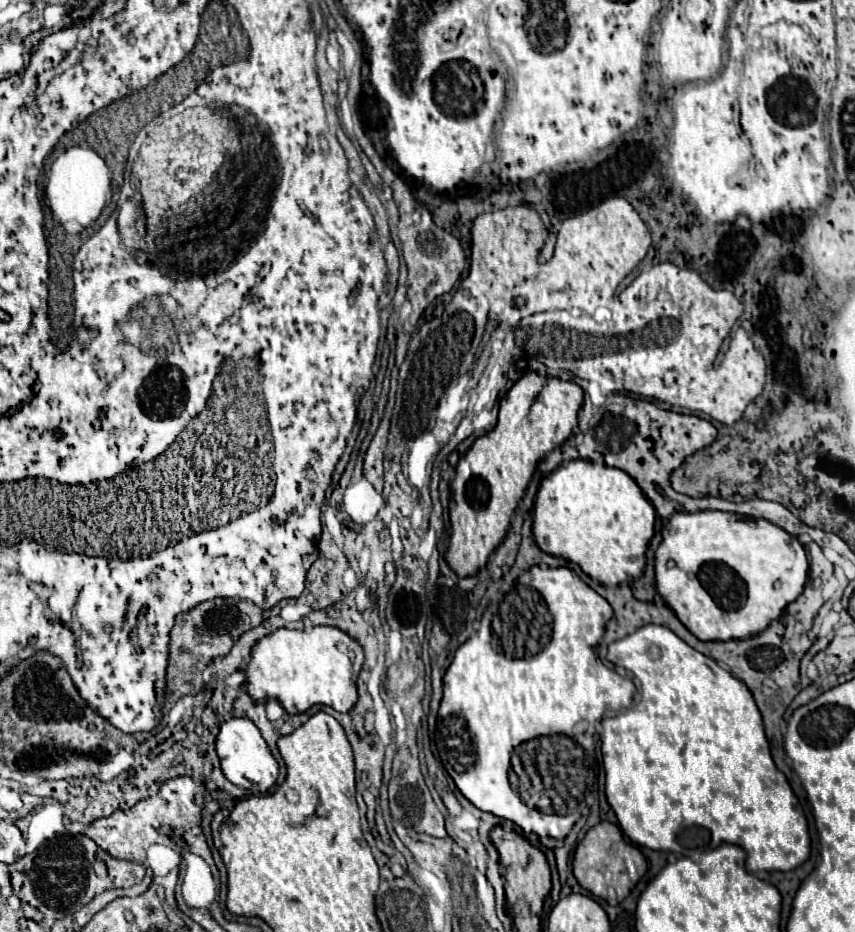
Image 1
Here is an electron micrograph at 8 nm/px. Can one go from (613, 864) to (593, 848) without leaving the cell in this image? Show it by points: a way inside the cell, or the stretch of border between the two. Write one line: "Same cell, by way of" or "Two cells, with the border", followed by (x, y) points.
Same cell, by way of (605, 855)

